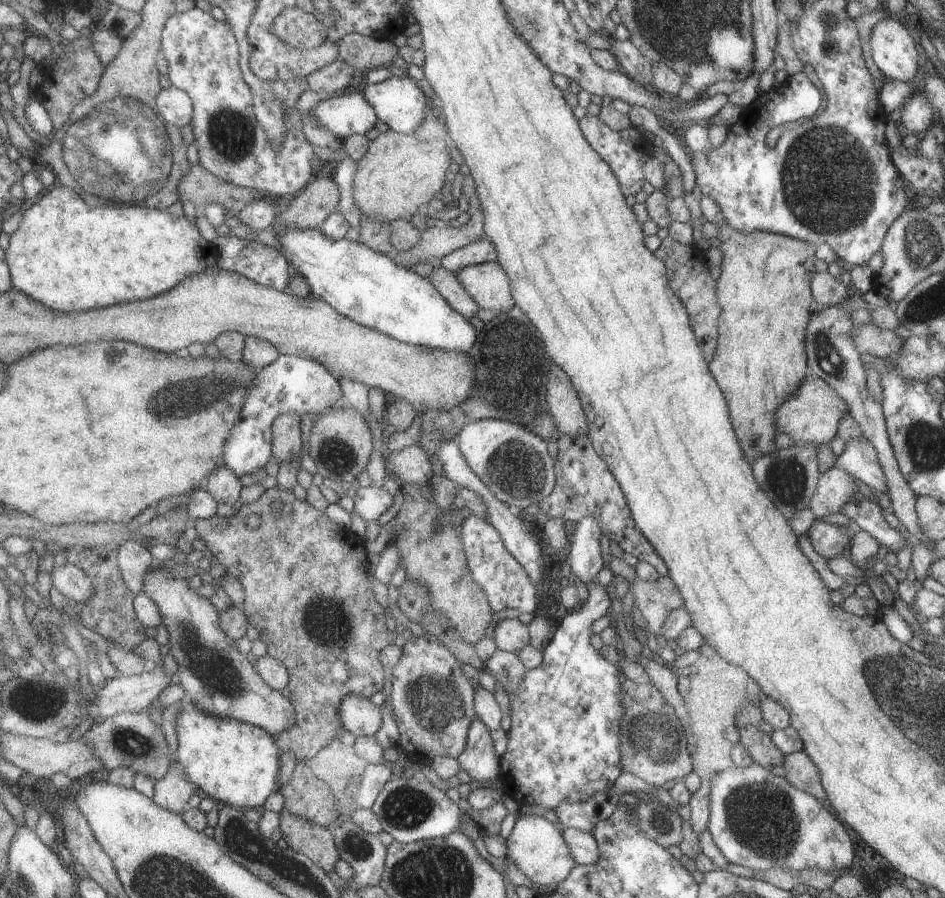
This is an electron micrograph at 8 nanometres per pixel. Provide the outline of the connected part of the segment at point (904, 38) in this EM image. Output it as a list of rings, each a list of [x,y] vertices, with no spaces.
[[[891,16],[878,20],[870,31],[871,58],[892,81],[914,77],[918,64],[915,40],[910,30]]]

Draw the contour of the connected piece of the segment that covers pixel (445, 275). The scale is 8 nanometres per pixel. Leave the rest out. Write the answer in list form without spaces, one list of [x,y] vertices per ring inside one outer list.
[[[437,266],[431,270],[431,274],[427,276],[426,280],[457,314],[469,320],[477,313],[479,309],[477,304],[469,297],[469,294],[450,271]]]

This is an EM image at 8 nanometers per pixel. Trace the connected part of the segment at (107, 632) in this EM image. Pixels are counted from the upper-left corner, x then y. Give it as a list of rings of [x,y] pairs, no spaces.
[[[97,545],[95,547],[70,546],[64,549],[66,563],[76,566],[91,579],[94,593],[88,601],[81,605],[78,616],[80,624],[103,638],[111,638],[114,645],[118,644],[123,651],[131,651],[143,639],[143,626],[133,611],[134,594],[123,582],[118,564],[117,553],[119,546]]]

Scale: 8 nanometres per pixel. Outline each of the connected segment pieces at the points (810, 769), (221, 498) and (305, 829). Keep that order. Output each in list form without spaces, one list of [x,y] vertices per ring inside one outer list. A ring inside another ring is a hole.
[[[803,751],[783,755],[781,766],[784,770],[783,778],[787,779],[789,784],[805,791],[818,801],[826,799],[819,773]]]
[[[224,464],[209,473],[203,486],[217,505],[233,504],[240,497],[240,488],[239,478]]]
[[[284,806],[277,814],[278,827],[288,848],[304,854],[325,872],[330,871],[339,858],[329,830],[290,813]]]

